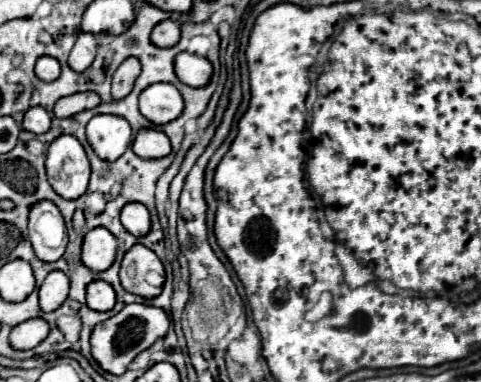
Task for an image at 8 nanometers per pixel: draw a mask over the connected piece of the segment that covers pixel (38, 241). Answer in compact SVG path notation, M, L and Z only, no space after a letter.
M44 200L32 206L28 220L28 238L42 262L56 262L64 256L68 232L60 210L52 202Z

